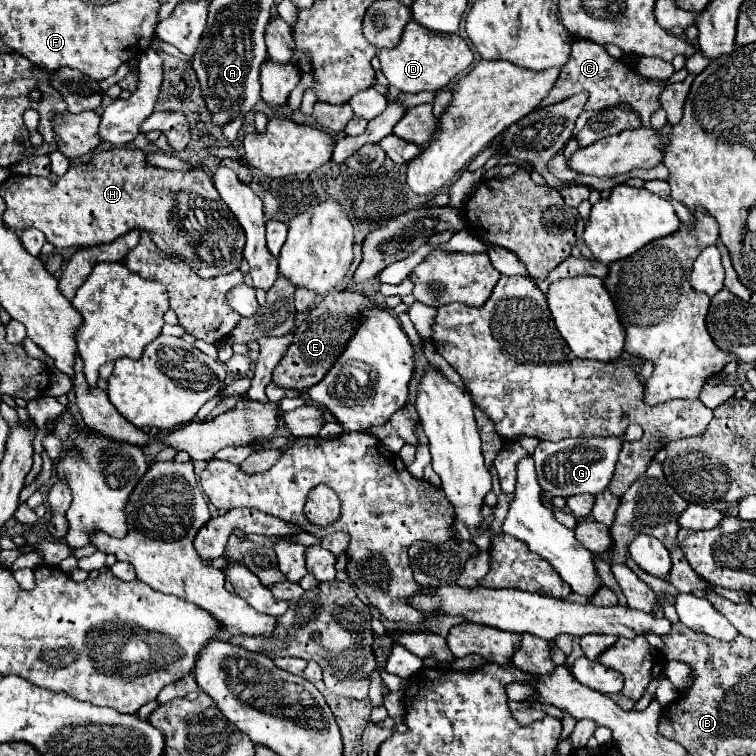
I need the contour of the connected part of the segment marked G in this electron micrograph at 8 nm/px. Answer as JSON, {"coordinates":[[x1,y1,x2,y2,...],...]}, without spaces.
{"coordinates":[[568,438,560,442,540,442,532,454,538,482,546,494,562,498,604,492,614,476,620,448,620,438]]}

